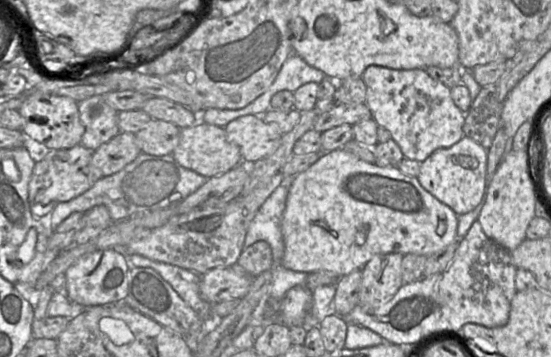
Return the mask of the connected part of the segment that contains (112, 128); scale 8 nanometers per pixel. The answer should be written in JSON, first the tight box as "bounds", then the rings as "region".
{"bounds":[78,95,120,150],"region":[[[94,95],[78,102],[80,121],[85,127],[81,144],[91,150],[97,149],[116,136],[120,130],[118,126],[118,111],[112,108],[101,95]]]}

